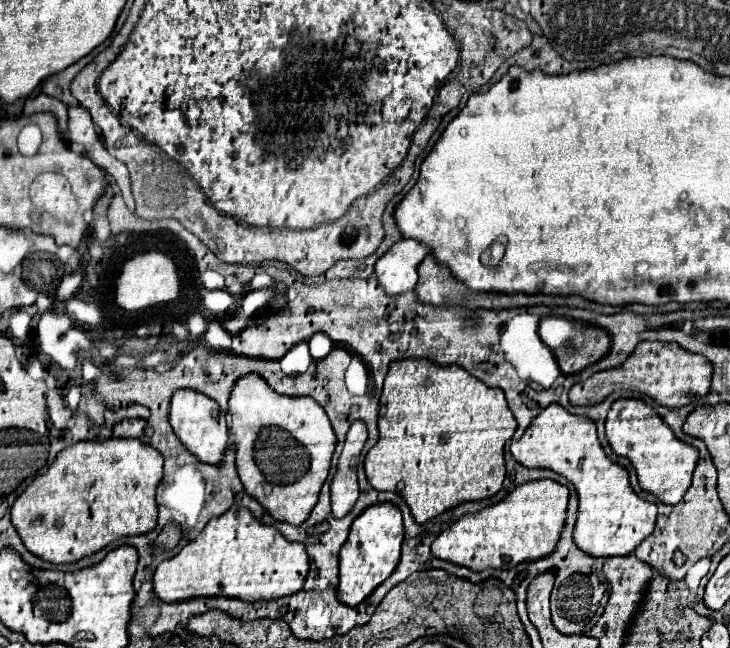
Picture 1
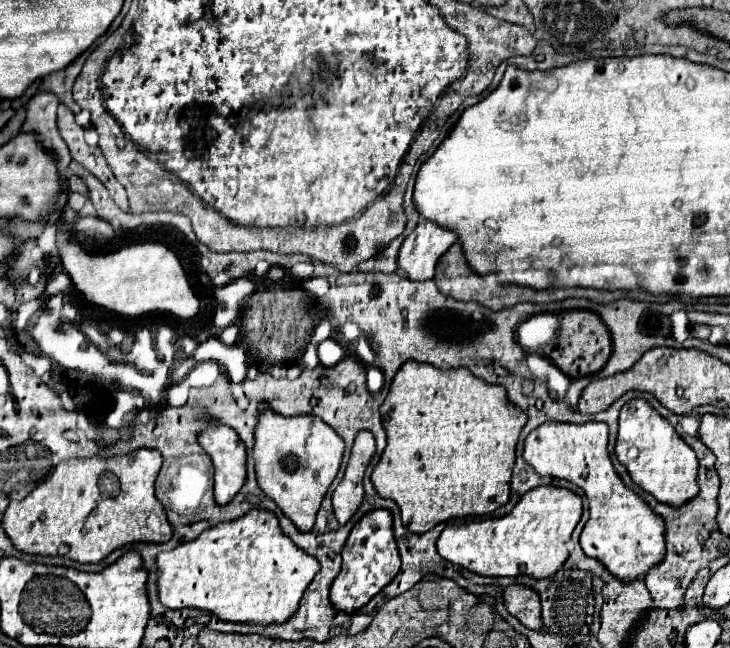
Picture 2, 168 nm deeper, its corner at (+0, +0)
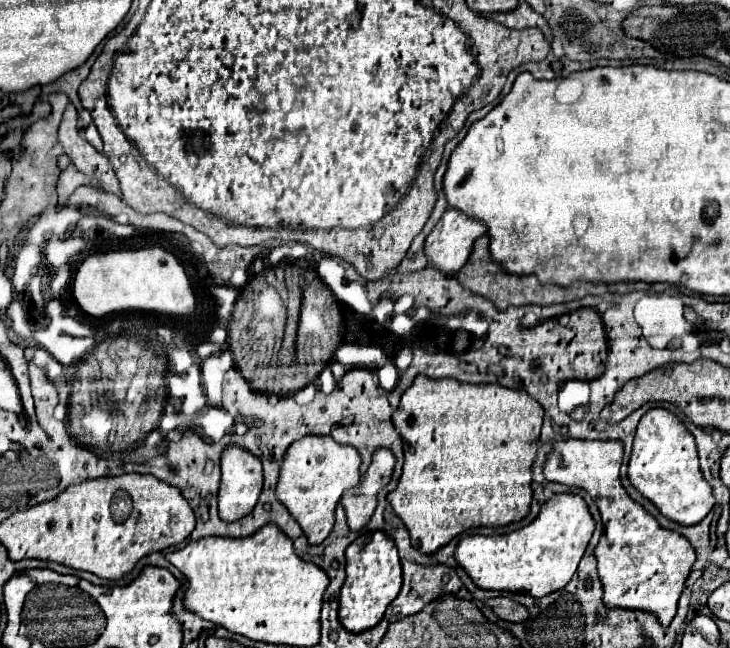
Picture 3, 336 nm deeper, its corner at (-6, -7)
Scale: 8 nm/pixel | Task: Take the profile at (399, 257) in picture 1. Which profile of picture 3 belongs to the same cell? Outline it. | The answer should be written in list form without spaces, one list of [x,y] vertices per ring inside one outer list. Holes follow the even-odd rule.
[[[448,209],[426,237],[424,255],[436,271],[444,275],[456,275],[464,267],[474,239],[484,233],[484,223],[466,219],[466,215]]]

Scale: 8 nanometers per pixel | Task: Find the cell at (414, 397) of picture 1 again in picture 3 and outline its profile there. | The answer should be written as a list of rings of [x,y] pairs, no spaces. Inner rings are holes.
[[[418,375],[414,379],[414,383],[402,393],[396,413],[392,413],[392,423],[394,423],[396,431],[400,433],[400,437],[404,439],[404,467],[402,467],[398,487],[392,493],[388,493],[388,501],[394,509],[394,513],[404,521],[404,525],[410,533],[412,545],[420,553],[434,553],[436,549],[446,545],[452,537],[460,535],[462,531],[466,531],[470,527],[500,527],[500,525],[508,525],[508,523],[514,523],[514,521],[520,521],[526,517],[530,501],[532,501],[532,461],[534,461],[536,449],[538,449],[536,443],[540,437],[542,417],[544,417],[542,405],[536,403],[534,399],[530,399],[524,391],[506,389],[496,383],[476,385],[476,383],[462,383],[458,379],[430,379],[426,375]]]

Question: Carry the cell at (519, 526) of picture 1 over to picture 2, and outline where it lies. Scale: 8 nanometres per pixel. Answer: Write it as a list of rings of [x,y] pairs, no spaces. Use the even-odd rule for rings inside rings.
[[[538,486],[538,488],[528,490],[520,498],[520,502],[514,506],[514,510],[504,518],[486,518],[480,522],[446,526],[446,530],[438,538],[438,554],[444,560],[448,560],[460,568],[466,568],[474,574],[480,574],[480,576],[512,578],[512,576],[528,574],[536,580],[550,578],[564,566],[564,562],[568,558],[566,542],[570,540],[580,518],[582,518],[582,498],[578,494],[574,494],[572,490],[566,490],[566,488],[558,488],[558,486]]]

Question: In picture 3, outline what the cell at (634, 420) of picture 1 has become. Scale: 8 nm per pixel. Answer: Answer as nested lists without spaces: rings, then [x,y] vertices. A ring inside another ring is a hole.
[[[660,407],[646,411],[638,423],[628,463],[628,479],[664,517],[678,521],[680,525],[700,523],[714,505],[712,487],[706,483],[698,465],[694,437],[670,411]]]

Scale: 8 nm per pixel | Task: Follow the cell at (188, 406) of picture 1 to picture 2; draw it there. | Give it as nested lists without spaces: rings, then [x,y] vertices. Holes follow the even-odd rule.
[[[206,420],[206,430],[198,436],[214,464],[214,500],[224,506],[240,492],[246,480],[246,448],[240,436],[224,426]]]

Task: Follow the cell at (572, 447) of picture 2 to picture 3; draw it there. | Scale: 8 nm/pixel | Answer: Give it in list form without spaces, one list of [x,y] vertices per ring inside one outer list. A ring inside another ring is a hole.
[[[556,441],[552,443],[542,473],[548,481],[588,491],[600,509],[604,533],[594,555],[608,607],[642,609],[654,613],[660,623],[670,625],[696,555],[686,537],[660,527],[658,521],[626,493],[618,475],[622,453],[622,443],[618,441]]]

